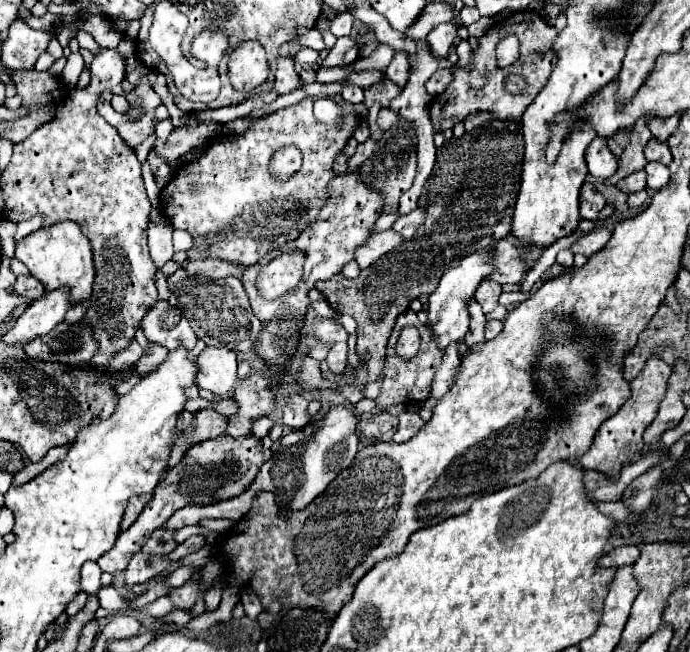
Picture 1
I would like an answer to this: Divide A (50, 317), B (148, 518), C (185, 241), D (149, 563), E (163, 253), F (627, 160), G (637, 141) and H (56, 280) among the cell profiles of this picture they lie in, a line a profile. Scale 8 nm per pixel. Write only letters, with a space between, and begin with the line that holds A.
A
B
C
D
E
F G
H

